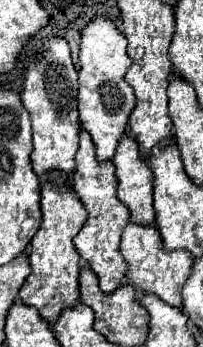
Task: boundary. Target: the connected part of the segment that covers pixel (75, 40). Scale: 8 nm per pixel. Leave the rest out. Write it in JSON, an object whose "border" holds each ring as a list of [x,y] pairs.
{"border":[[[67,28],[67,32],[65,32],[65,40],[67,40],[69,46],[71,46],[71,56],[73,56],[73,62],[75,62],[77,70],[79,70],[79,62],[77,62],[77,54],[79,54],[79,30]]]}

